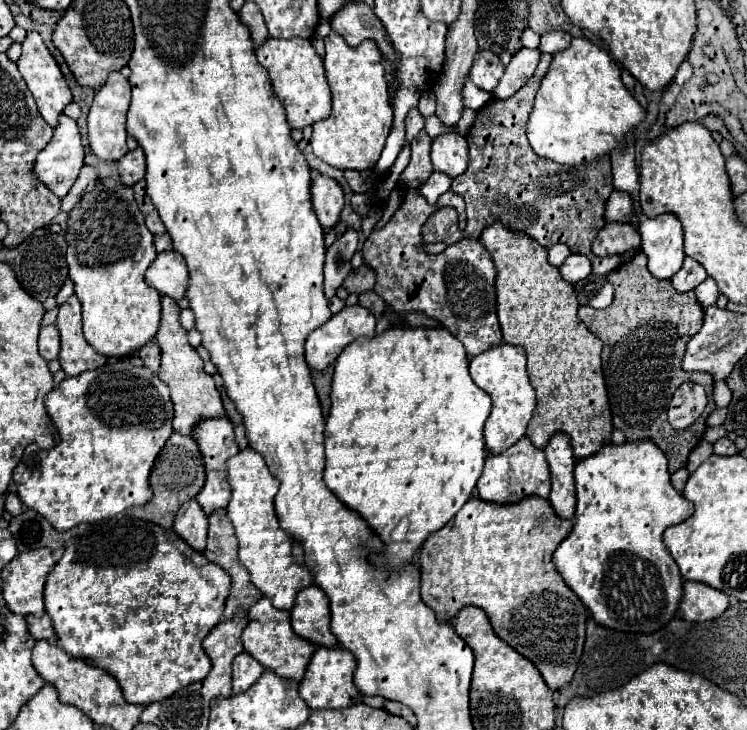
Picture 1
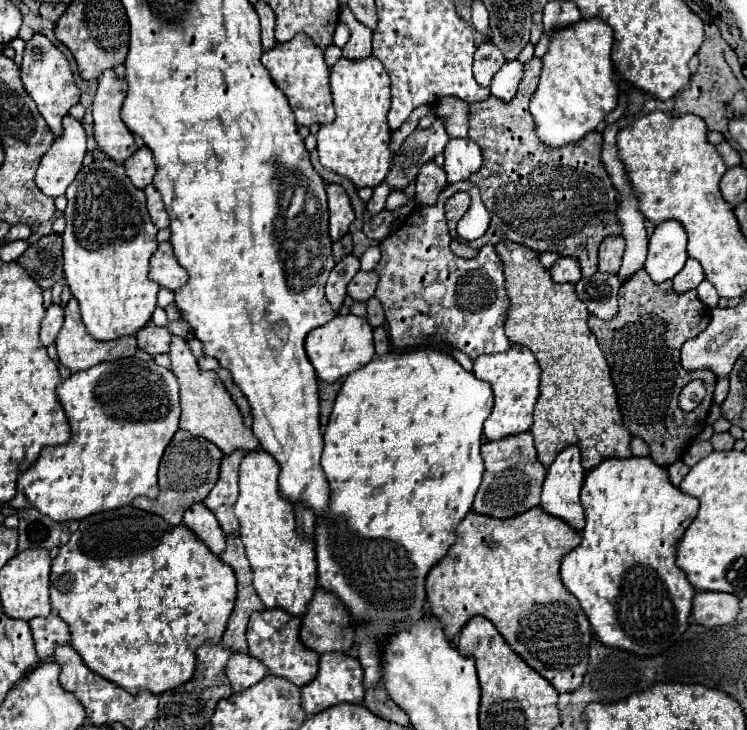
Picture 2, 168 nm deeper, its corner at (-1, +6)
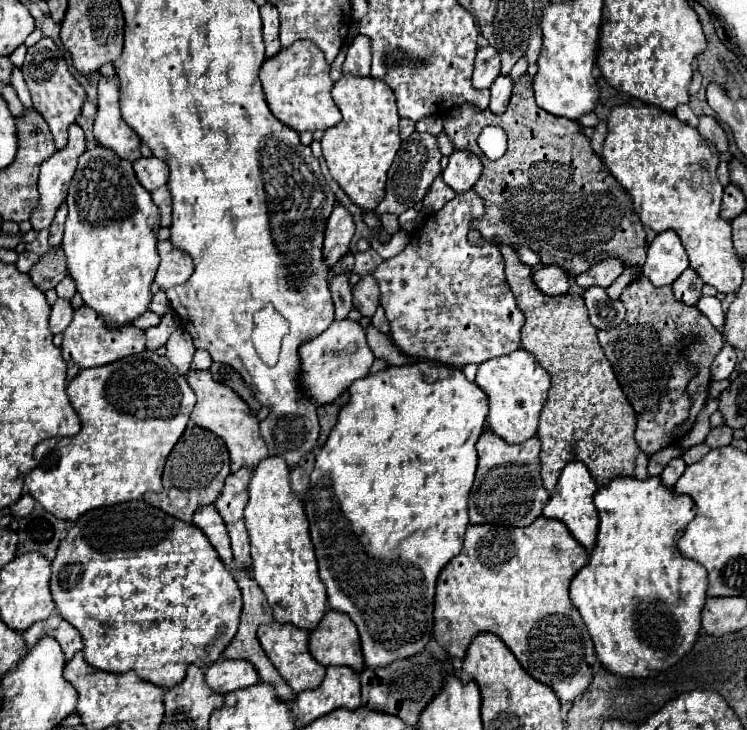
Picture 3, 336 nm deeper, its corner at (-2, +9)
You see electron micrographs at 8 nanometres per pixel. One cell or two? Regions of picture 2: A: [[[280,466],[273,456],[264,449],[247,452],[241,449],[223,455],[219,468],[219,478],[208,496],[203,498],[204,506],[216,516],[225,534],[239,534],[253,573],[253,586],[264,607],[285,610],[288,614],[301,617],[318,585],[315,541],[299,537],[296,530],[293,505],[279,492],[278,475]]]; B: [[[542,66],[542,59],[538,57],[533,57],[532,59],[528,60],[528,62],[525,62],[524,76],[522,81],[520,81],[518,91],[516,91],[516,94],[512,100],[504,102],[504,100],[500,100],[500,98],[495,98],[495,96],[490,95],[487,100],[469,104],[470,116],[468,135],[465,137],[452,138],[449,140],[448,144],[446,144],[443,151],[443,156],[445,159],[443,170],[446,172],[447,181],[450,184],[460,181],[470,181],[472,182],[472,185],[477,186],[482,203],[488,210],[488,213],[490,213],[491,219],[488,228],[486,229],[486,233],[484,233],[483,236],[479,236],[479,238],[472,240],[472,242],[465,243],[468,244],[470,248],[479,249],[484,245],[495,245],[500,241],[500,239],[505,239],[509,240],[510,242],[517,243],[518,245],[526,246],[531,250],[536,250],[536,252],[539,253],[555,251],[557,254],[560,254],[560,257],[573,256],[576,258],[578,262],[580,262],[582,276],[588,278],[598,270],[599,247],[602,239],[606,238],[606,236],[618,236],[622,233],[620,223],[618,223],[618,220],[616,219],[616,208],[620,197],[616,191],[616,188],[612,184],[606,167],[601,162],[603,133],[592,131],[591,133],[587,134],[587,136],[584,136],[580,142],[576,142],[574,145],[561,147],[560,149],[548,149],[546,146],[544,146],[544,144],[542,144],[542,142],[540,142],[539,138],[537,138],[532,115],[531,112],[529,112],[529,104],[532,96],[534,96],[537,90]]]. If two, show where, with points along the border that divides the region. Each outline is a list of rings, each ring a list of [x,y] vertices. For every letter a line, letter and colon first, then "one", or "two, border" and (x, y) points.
A: two, border (246, 453), (239, 463), (238, 495), (233, 503), (233, 511), (238, 520), (238, 533)
B: two, border (466, 135), (480, 148), (482, 157), (481, 166), (468, 178), (469, 180)

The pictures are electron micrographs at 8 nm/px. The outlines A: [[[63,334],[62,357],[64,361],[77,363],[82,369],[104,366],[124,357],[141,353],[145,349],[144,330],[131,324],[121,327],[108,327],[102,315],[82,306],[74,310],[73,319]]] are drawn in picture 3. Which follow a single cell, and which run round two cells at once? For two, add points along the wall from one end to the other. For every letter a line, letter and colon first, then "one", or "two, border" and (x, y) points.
A: one

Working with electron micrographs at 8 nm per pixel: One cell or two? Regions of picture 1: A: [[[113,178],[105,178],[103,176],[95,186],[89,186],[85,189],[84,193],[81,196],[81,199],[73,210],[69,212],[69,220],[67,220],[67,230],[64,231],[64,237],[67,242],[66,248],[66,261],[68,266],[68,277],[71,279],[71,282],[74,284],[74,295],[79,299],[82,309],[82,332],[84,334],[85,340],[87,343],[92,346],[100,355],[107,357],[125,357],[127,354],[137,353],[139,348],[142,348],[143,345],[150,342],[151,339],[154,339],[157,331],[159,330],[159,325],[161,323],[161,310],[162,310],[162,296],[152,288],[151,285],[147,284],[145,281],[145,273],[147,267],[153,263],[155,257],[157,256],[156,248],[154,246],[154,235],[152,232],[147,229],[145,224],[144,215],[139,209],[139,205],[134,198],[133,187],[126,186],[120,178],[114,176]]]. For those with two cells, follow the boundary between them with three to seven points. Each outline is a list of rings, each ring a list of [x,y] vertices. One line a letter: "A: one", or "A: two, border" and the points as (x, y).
A: one

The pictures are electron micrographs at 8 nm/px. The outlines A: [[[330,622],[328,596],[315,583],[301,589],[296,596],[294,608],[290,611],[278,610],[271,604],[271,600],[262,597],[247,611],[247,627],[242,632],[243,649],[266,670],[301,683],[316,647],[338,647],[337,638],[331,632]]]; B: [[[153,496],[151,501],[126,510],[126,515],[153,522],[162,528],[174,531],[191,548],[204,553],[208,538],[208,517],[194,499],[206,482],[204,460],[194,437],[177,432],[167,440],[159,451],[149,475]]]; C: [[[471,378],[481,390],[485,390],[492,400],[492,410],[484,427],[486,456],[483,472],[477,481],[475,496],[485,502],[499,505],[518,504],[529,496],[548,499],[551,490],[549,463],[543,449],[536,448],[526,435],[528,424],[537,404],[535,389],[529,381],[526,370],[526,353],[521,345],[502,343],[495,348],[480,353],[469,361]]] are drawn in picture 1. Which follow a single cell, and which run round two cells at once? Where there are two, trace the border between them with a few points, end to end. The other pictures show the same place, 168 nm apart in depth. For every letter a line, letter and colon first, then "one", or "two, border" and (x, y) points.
A: two, border (290, 611), (290, 625), (292, 629), (300, 637), (316, 646)
B: two, border (193, 499), (185, 502), (176, 512), (171, 529)
C: two, border (526, 435), (523, 435), (515, 443), (500, 452), (488, 453)

